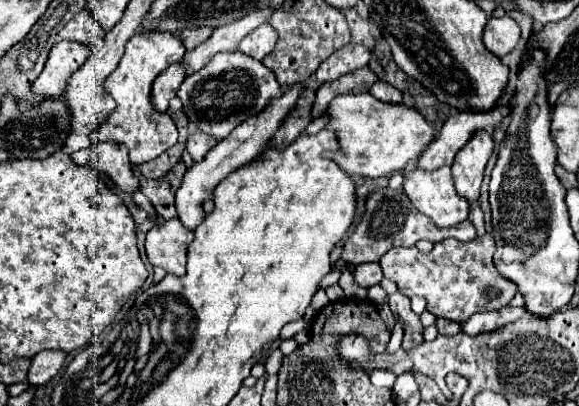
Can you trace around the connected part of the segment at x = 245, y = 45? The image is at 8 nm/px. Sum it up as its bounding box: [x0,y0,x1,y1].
[238,23,278,59]

